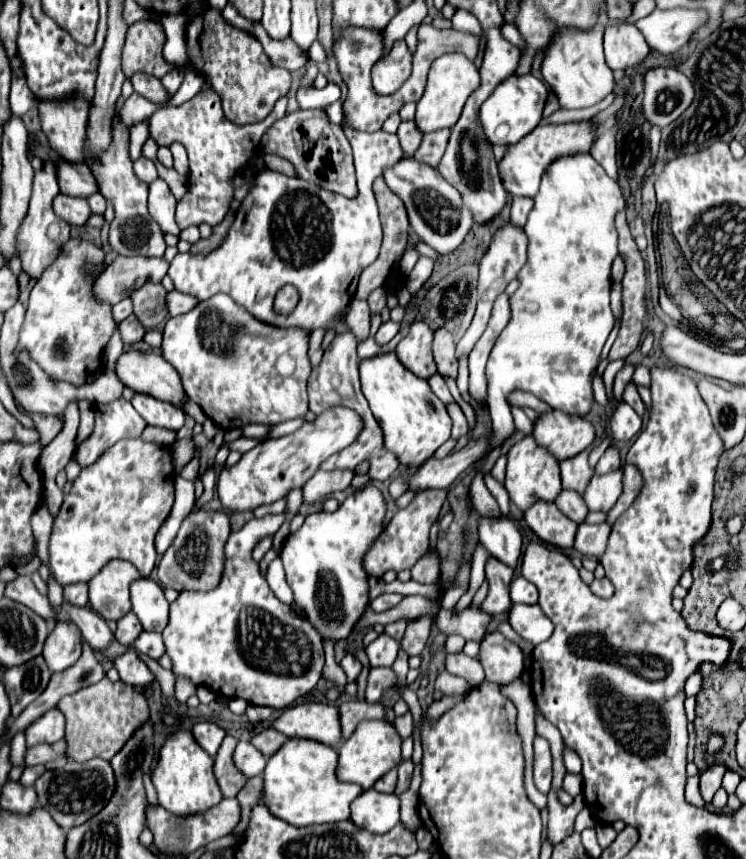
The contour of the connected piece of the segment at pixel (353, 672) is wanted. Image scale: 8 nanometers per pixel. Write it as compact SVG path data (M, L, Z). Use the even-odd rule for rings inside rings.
M347 653L347 655L345 655L345 659L341 661L341 667L343 667L343 671L347 673L347 681L349 681L349 683L351 683L351 681L355 681L355 679L359 677L361 669L363 669L361 661L359 661L355 655L351 655L351 653Z

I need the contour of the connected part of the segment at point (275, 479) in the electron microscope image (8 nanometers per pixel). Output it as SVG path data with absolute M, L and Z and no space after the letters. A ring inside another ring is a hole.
M331 407L295 433L259 443L251 451L243 453L233 467L223 467L217 481L221 505L227 511L253 511L261 505L271 505L277 499L287 497L291 489L301 489L327 457L351 445L359 431L361 417L355 411L347 407Z

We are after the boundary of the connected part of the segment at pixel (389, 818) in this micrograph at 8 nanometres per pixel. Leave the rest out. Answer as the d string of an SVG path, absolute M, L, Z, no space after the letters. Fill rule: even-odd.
M367 789L351 803L351 821L365 831L387 833L399 823L399 799Z

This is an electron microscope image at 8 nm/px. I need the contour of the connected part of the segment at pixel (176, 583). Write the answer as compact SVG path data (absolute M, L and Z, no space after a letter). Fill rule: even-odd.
M191 511L159 563L159 581L163 587L175 591L211 591L221 583L221 571L225 565L225 543L231 533L229 515L225 511Z

